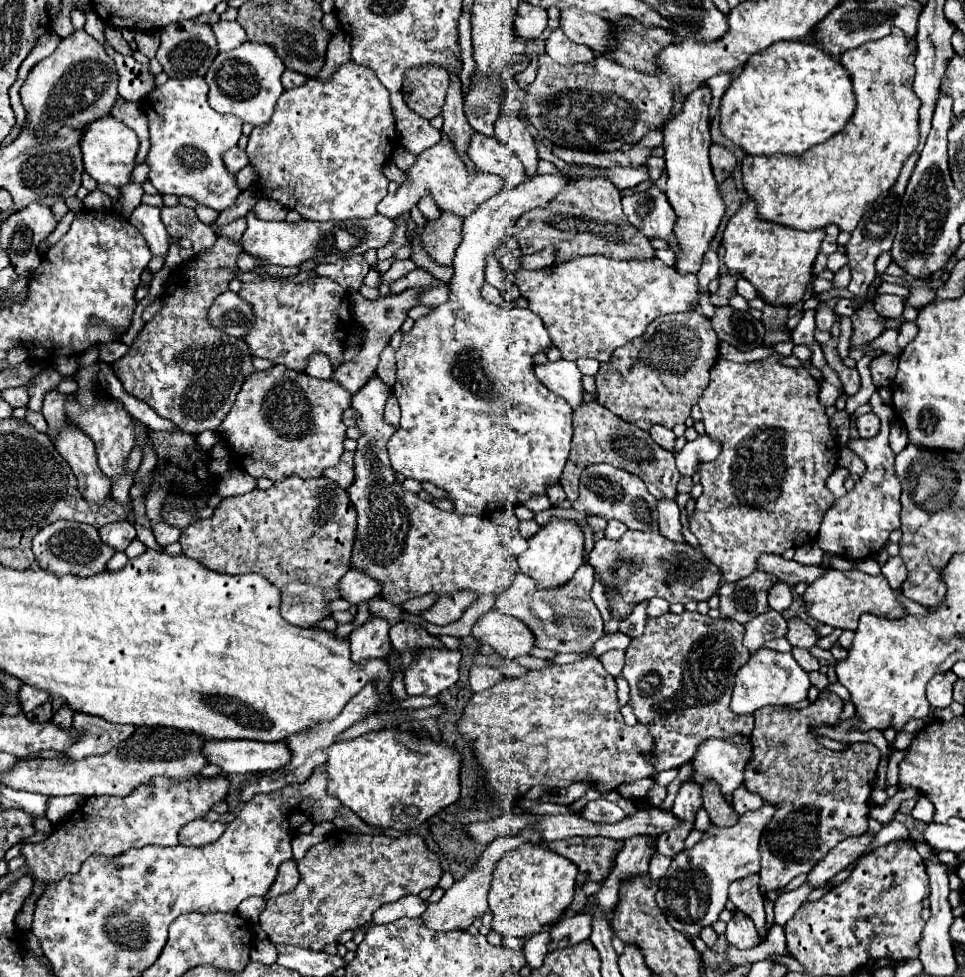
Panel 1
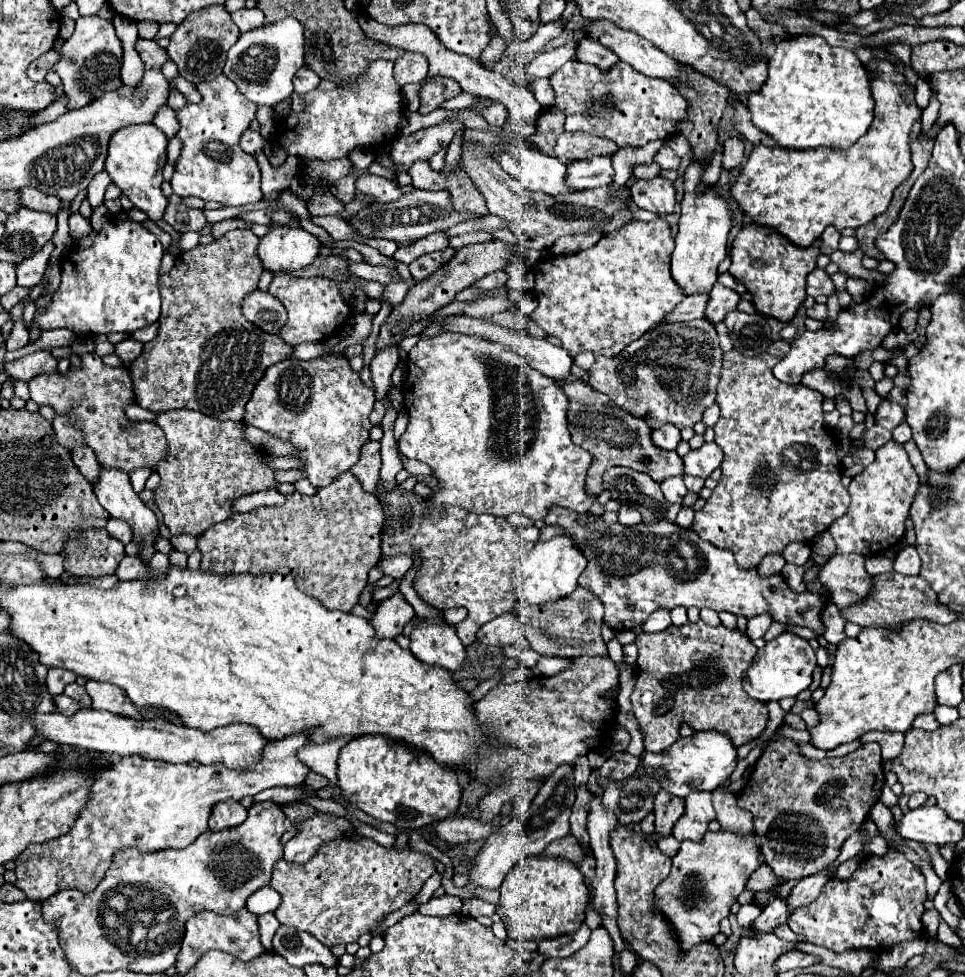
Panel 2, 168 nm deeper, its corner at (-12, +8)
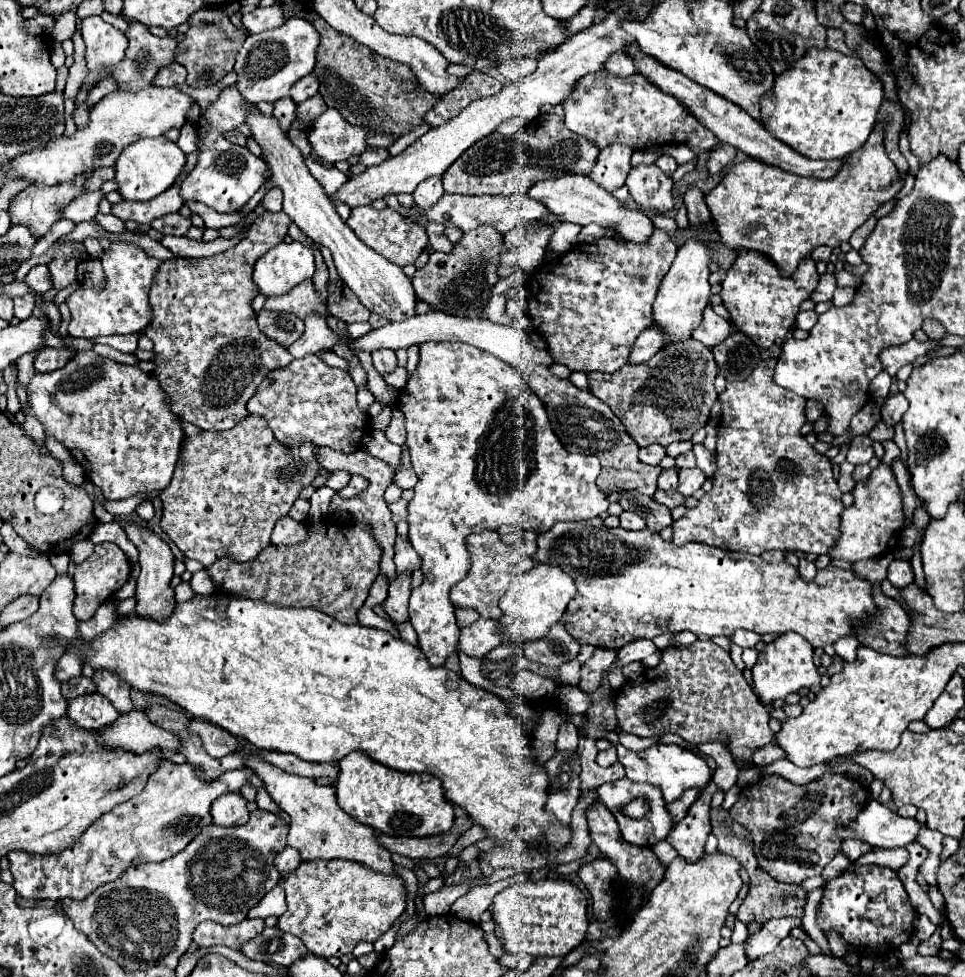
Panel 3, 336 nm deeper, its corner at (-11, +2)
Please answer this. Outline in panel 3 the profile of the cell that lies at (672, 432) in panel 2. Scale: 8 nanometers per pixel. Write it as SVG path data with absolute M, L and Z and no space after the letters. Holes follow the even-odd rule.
M651 444L647 448L641 448L639 450L639 460L643 464L651 464L651 466L657 466L661 462L661 458L665 456L665 448L659 446L659 444Z

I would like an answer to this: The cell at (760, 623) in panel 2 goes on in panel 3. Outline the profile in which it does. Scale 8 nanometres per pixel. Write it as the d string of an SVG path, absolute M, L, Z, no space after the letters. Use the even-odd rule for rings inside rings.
M737 630L737 632L731 636L731 640L733 640L737 646L741 646L741 648L753 648L753 646L761 640L761 636L759 636L757 632L751 632L751 630Z

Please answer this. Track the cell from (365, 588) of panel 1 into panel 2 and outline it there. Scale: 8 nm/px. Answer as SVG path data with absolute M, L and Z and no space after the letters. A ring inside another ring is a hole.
M392 556L392 558L382 558L378 562L378 568L386 574L392 576L394 580L400 580L410 568L412 568L412 558L410 556Z

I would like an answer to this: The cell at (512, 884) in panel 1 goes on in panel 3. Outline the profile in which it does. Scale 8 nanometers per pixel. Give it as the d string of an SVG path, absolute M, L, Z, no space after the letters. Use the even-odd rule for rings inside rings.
M537 880L509 886L493 898L491 910L495 934L509 954L531 954L535 958L565 956L587 936L587 900L573 884L565 880Z

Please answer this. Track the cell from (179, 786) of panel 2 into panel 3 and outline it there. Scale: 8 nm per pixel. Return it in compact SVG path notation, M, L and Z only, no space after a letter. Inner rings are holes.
M163 760L159 770L149 776L147 786L135 798L115 806L111 812L97 818L67 850L59 854L29 854L23 850L11 850L7 854L13 874L13 888L21 898L33 900L63 900L75 898L83 900L99 886L117 880L127 868L163 862L165 858L181 852L203 826L211 824L209 806L215 798L227 792L239 792L243 784L249 782L253 770L229 770L213 782L203 782L197 778L189 764L173 764Z

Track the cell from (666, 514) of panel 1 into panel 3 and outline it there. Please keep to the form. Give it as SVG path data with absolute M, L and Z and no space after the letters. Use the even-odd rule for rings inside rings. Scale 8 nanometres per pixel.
M669 468L669 470L663 470L659 474L659 488L661 490L675 490L677 488L677 474L679 474L679 468Z

